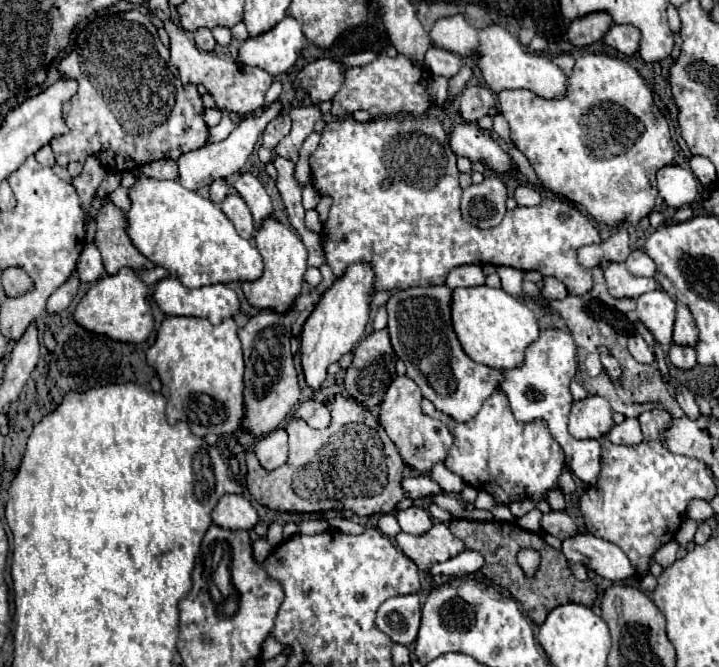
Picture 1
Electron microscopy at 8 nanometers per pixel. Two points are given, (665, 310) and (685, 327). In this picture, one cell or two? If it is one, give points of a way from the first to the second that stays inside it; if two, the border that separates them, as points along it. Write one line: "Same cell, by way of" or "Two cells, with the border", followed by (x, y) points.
Two cells, with the border (674, 343), (673, 328), (676, 316), (677, 303)

